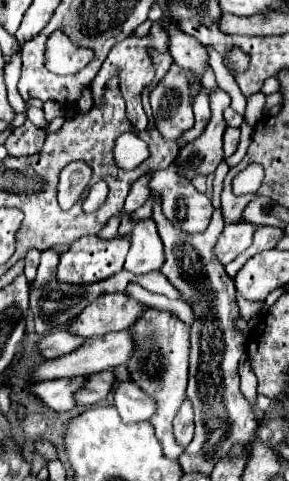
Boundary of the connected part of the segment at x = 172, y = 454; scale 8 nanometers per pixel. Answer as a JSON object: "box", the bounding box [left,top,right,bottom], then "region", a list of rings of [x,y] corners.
{"box":[128,308,188,460],"region":[[[148,308],[144,312],[146,316],[142,316],[132,328],[130,332],[134,334],[136,340],[136,352],[134,356],[128,360],[128,368],[130,374],[134,378],[134,382],[150,396],[154,396],[158,410],[154,414],[154,418],[150,420],[154,430],[156,430],[156,438],[162,444],[164,456],[170,460],[176,460],[182,454],[182,446],[174,440],[172,434],[172,418],[174,418],[174,406],[170,406],[168,402],[176,400],[182,402],[182,398],[186,398],[186,382],[188,382],[188,326],[184,326],[178,318],[166,314],[166,312],[158,312],[154,308]]]}

